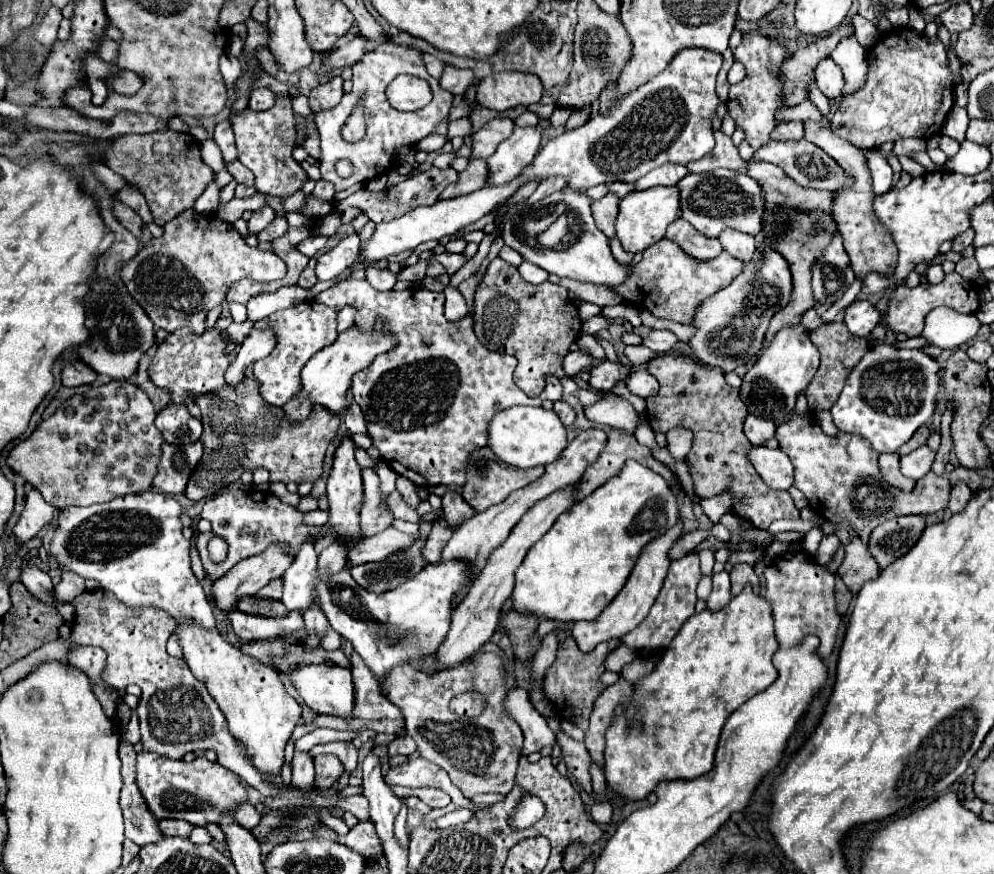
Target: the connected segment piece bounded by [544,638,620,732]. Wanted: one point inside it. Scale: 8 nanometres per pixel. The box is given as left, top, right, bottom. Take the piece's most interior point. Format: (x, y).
(572, 684)

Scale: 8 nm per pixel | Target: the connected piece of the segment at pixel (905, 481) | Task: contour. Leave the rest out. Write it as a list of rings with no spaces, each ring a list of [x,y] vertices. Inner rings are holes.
[[[882,454],[880,456],[880,472],[882,472],[882,480],[892,486],[898,488],[902,492],[912,492],[914,490],[914,482],[910,478],[904,478],[900,474],[900,464],[898,464],[900,456],[898,454]]]

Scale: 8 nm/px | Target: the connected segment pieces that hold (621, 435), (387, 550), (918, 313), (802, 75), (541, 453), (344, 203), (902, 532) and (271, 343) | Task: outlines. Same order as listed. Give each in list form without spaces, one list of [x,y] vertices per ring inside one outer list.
[[[612,430],[608,434],[608,446],[606,446],[604,454],[600,454],[598,462],[588,466],[588,470],[580,478],[576,500],[582,500],[584,496],[592,494],[596,488],[600,488],[604,482],[618,476],[622,472],[622,468],[624,468],[624,462],[630,460],[630,458],[634,458],[636,462],[640,462],[642,466],[646,466],[646,468],[650,468],[654,472],[660,472],[666,478],[666,482],[670,484],[670,488],[674,488],[678,484],[676,472],[670,466],[666,466],[664,462],[656,460],[650,454],[650,448],[640,444],[634,438],[634,434]]]
[[[390,526],[388,530],[372,536],[372,538],[364,538],[364,542],[360,542],[360,546],[356,546],[356,550],[352,550],[352,554],[348,556],[348,562],[350,562],[350,566],[366,564],[366,562],[380,562],[380,560],[392,556],[394,552],[410,548],[418,538],[420,538],[420,532],[404,534]]]
[[[950,272],[944,276],[944,280],[940,284],[922,282],[910,290],[906,290],[906,286],[898,286],[898,290],[890,296],[890,312],[888,312],[886,324],[888,324],[888,328],[892,328],[896,332],[904,332],[910,338],[920,336],[926,314],[938,306],[948,306],[960,314],[974,314],[978,310],[978,304],[970,304],[970,292],[966,288],[966,280],[960,274]]]
[[[846,24],[846,26],[838,28],[836,32],[832,32],[832,34],[826,36],[826,38],[816,38],[816,40],[810,42],[808,46],[796,50],[796,54],[788,60],[788,64],[784,64],[784,84],[788,86],[788,106],[796,106],[796,104],[808,100],[810,88],[814,86],[814,70],[816,70],[818,62],[824,60],[824,58],[828,58],[828,56],[832,54],[832,50],[840,44],[840,40],[846,38],[848,34],[854,34],[854,26],[852,26],[852,24]]]
[[[514,406],[502,410],[500,414],[496,414],[496,418],[492,418],[488,430],[488,446],[506,464],[512,464],[516,468],[534,468],[540,464],[546,466],[550,462],[556,462],[568,446],[568,434],[566,426],[554,410]]]
[[[430,168],[426,172],[420,172],[416,176],[412,176],[410,180],[406,182],[400,182],[398,186],[392,186],[392,188],[386,188],[384,192],[370,192],[370,190],[360,190],[360,192],[354,192],[350,194],[348,198],[336,202],[336,206],[340,210],[346,210],[348,206],[356,206],[360,208],[372,222],[380,224],[380,222],[390,222],[390,220],[396,220],[400,216],[404,216],[406,212],[418,208],[418,206],[432,206],[434,202],[440,200],[440,194],[442,190],[456,182],[458,180],[458,172],[454,168],[446,168],[446,170],[438,170],[438,168]]]
[[[922,516],[890,518],[872,530],[868,550],[880,568],[886,568],[918,542],[924,528],[926,522]]]
[[[252,326],[250,334],[244,338],[244,342],[240,346],[236,360],[230,364],[228,372],[224,374],[226,384],[240,382],[240,378],[244,378],[246,366],[254,364],[260,358],[266,358],[274,350],[274,346],[276,346],[276,332],[272,332],[268,328]]]

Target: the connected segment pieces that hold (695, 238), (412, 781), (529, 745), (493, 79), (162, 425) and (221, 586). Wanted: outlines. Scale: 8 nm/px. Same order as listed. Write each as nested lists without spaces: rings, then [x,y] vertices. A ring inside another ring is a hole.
[[[678,218],[668,226],[666,238],[676,242],[690,258],[694,258],[698,262],[710,262],[710,260],[718,258],[720,252],[722,252],[722,246],[720,246],[720,242],[716,238],[704,238],[684,218]]]
[[[424,758],[408,760],[402,766],[390,768],[390,772],[384,776],[384,780],[390,786],[398,784],[398,786],[406,786],[406,788],[440,788],[440,790],[448,792],[452,796],[452,802],[462,808],[466,808],[466,802],[468,802],[468,798],[464,798],[460,794],[460,790],[456,786],[452,786],[448,774],[442,768]]]
[[[522,688],[508,690],[504,698],[504,710],[514,722],[518,722],[518,726],[524,732],[524,748],[522,748],[524,756],[540,752],[544,746],[554,746],[556,734],[548,728],[546,718],[532,706],[526,690]]]
[[[496,72],[480,80],[476,100],[480,106],[504,112],[514,106],[530,106],[542,98],[542,82],[530,72]]]
[[[170,402],[162,412],[158,412],[156,426],[168,444],[190,444],[202,436],[202,420],[194,418],[186,404]]]
[[[274,542],[272,546],[268,546],[264,552],[252,556],[252,558],[246,558],[244,562],[238,562],[224,578],[216,580],[214,582],[214,588],[212,588],[212,596],[214,596],[214,602],[218,608],[222,610],[232,610],[236,606],[236,602],[242,598],[242,596],[254,596],[260,588],[264,588],[268,582],[272,582],[274,578],[280,578],[294,562],[294,556],[288,552],[286,546],[282,546],[280,542]]]

